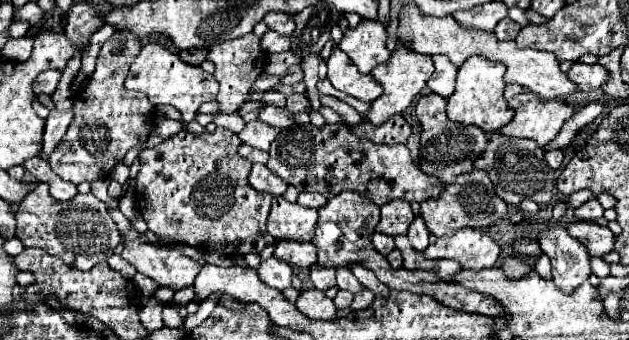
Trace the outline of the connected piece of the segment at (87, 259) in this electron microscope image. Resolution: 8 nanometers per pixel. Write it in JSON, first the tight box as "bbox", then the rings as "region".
{"bbox":[16,184,122,270],"region":[[[38,184],[38,188],[22,200],[20,210],[16,212],[16,236],[26,248],[42,248],[50,252],[50,256],[56,256],[78,270],[90,270],[94,264],[108,260],[114,248],[122,242],[108,206],[92,192],[60,202],[50,196],[48,184]]]}

